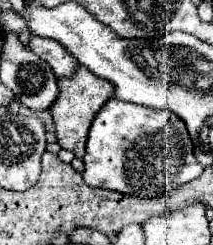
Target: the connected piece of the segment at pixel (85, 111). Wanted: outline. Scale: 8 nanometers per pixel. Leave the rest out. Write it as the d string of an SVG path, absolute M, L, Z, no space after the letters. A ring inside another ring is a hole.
M79 66L79 70L75 72L73 78L61 78L59 80L59 96L53 102L53 108L49 108L53 122L55 122L57 144L61 144L61 148L65 148L65 150L71 150L77 158L83 158L89 126L91 126L95 114L99 112L99 108L111 96L113 96L113 84L91 74L85 66Z

